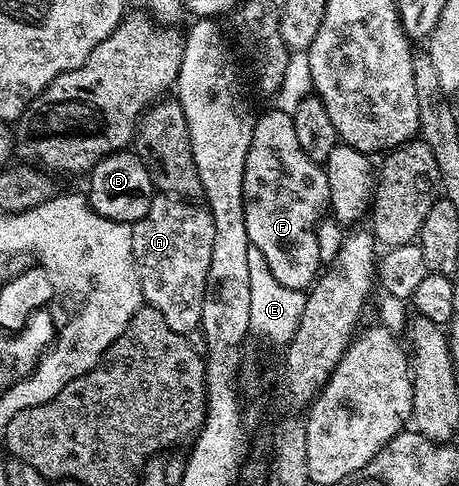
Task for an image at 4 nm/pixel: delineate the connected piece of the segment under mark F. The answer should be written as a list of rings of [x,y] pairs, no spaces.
[[[277,106],[271,107],[271,112],[259,115],[254,121],[252,146],[248,146],[248,158],[244,166],[244,222],[248,226],[252,247],[264,254],[264,262],[268,262],[272,278],[276,278],[280,286],[306,290],[319,275],[323,265],[318,245],[318,222],[323,219],[329,202],[330,187],[325,167],[304,154],[296,138],[293,115],[280,111]]]

